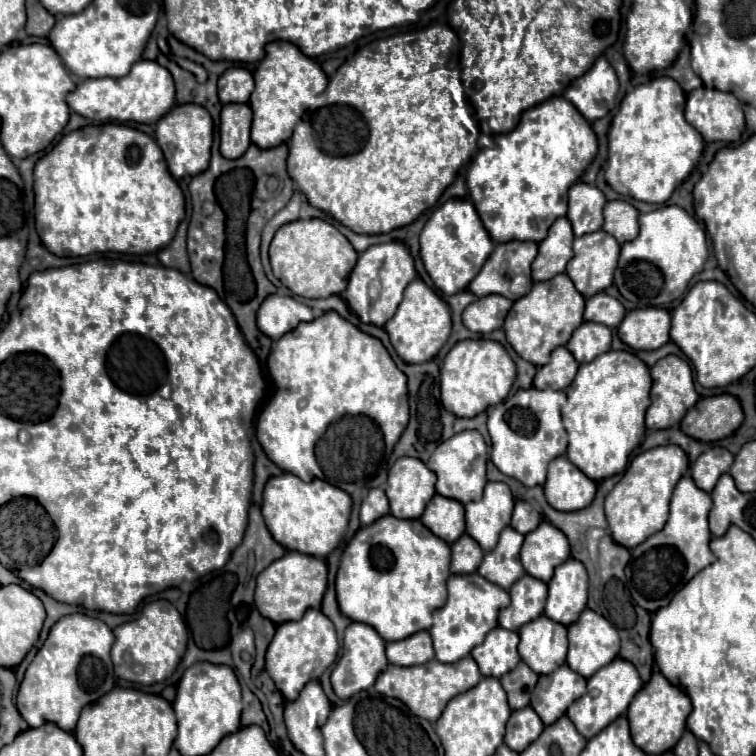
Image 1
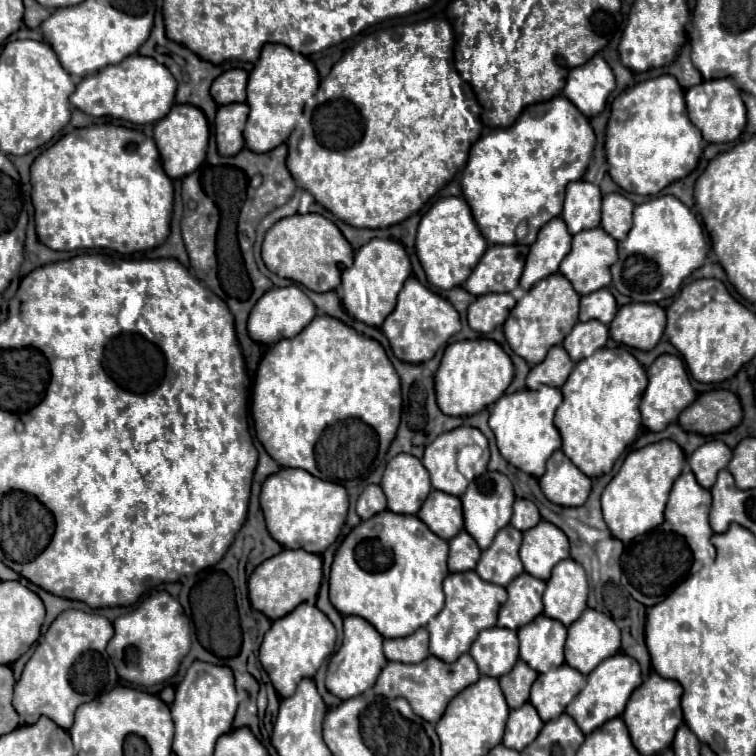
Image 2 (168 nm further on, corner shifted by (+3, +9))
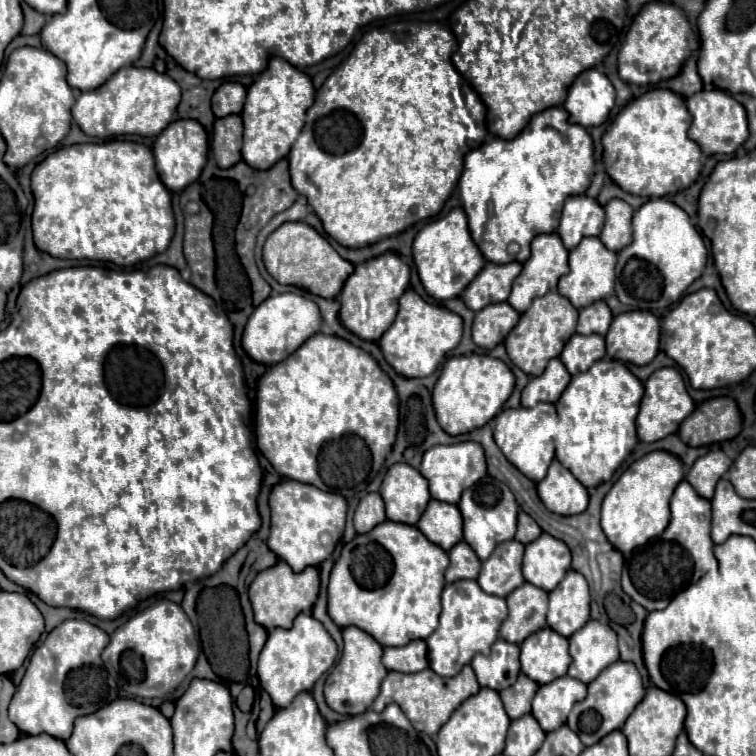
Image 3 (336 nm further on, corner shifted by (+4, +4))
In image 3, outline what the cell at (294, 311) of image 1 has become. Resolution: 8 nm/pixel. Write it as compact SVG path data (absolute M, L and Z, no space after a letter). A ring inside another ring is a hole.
M298 293L270 295L250 315L244 335L242 335L242 347L254 361L274 365L274 363L286 359L290 353L294 353L310 335L318 333L320 323L322 323L322 317L320 317L318 305L314 301L310 301Z

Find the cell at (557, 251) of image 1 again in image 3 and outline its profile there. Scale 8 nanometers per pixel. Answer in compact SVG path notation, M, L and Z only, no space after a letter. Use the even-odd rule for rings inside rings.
M542 233L542 235L534 237L532 255L524 263L518 279L514 281L508 303L520 313L526 311L534 297L540 297L540 295L546 295L548 291L554 291L558 285L558 279L562 275L566 275L566 271L568 271L568 251L566 251L566 247L562 247L562 239L558 239L558 233Z

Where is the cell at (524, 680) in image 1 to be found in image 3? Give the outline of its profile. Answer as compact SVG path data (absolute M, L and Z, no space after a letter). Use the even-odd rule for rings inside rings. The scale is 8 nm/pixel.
M518 675L518 681L510 687L506 687L506 691L500 691L504 709L508 713L510 719L518 719L526 713L530 713L530 701L534 697L538 689L538 683L534 683L532 679L528 679L526 675Z

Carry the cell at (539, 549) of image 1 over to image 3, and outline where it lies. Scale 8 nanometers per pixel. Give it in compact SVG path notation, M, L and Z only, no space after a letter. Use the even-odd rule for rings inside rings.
M542 533L534 543L526 545L522 573L524 579L544 591L552 591L562 575L570 569L570 549L564 541Z

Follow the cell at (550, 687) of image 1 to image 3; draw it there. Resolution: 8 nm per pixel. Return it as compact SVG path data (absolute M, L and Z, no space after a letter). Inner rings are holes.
M558 677L552 683L540 685L532 701L532 715L548 733L566 723L566 717L576 701L586 697L586 685L574 677Z

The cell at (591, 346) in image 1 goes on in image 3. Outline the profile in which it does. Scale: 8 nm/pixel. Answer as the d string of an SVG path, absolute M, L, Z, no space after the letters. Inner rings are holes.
M572 335L560 355L562 363L570 371L570 375L578 375L586 371L592 363L606 355L606 345L602 335Z

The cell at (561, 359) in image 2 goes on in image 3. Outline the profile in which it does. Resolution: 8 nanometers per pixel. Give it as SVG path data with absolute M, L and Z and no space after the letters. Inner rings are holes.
M552 359L542 375L530 377L528 385L522 391L522 405L534 407L540 401L556 403L568 383L570 383L570 373L566 371L564 363L560 359Z

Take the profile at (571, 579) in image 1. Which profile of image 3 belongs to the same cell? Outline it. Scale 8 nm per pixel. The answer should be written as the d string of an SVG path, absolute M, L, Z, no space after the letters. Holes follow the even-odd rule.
M570 569L562 583L550 591L548 603L548 627L556 633L570 637L590 619L590 591L584 575Z

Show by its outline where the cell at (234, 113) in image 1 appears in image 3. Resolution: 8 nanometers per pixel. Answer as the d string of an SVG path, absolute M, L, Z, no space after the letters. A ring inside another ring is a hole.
M228 115L216 119L214 123L214 137L212 137L212 153L218 167L226 169L240 161L242 149L242 117Z

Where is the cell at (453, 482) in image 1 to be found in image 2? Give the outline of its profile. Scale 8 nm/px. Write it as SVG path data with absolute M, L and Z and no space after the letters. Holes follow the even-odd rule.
M461 426L459 430L451 430L447 434L441 434L427 446L425 456L423 456L423 466L427 468L431 476L431 486L435 490L453 494L453 496L463 496L463 492L469 486L469 480L457 470L457 452L467 446L467 444L477 444L485 450L487 456L487 438L471 426Z

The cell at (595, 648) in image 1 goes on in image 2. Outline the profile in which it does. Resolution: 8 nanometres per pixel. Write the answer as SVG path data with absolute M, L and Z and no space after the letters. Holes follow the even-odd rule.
M587 608L579 620L569 626L569 636L565 644L565 662L589 674L599 662L615 656L621 646L619 628L607 614Z

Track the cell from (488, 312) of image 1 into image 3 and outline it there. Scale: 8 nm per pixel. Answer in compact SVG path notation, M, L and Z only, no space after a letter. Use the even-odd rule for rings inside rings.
M490 303L476 313L472 325L472 339L484 349L492 349L502 343L510 329L518 323L520 313L510 303Z

